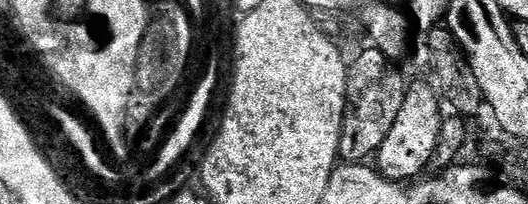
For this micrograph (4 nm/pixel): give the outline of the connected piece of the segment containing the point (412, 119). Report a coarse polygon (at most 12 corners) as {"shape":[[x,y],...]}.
{"shape":[[412,84],[379,148],[377,168],[407,183],[430,166],[445,117]]}

